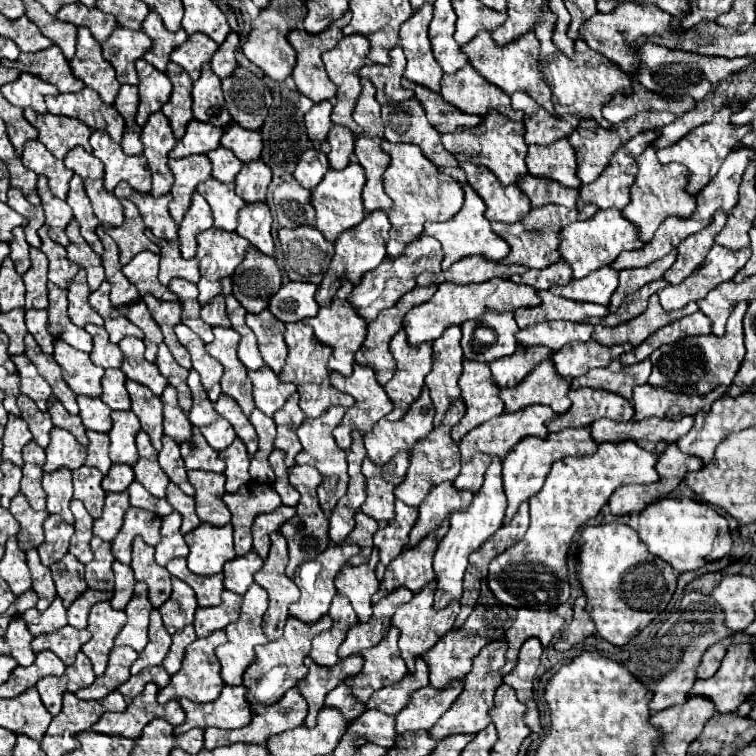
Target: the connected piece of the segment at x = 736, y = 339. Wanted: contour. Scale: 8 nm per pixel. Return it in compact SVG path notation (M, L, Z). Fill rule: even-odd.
M741 302L735 306L727 320L727 330L721 338L709 334L709 336L693 336L685 338L667 346L657 348L649 360L653 364L653 372L649 376L649 384L653 388L665 388L673 394L687 394L687 396L705 396L713 388L725 384L729 386L735 378L735 372L739 370L743 356L745 356L745 346L743 346L743 314L745 314L747 302Z

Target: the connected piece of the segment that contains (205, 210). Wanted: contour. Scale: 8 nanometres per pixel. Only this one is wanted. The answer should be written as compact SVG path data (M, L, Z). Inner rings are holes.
M195 192L191 208L187 210L181 226L179 226L179 244L183 258L195 258L197 254L197 234L209 230L213 226L209 204Z

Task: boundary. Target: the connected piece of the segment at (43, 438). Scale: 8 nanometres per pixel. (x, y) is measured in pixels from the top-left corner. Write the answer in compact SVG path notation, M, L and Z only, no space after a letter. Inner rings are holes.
M19 396L19 408L21 408L21 418L27 420L29 424L29 430L35 438L35 442L41 446L41 448L47 448L49 444L49 432L53 428L53 422L51 422L51 416L47 412L41 412L33 400L29 400L29 396Z

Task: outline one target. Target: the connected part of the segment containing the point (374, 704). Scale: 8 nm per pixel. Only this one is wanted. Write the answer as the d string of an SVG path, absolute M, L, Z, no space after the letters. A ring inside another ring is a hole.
M417 658L417 664L415 664L415 674L407 674L401 682L393 684L391 688L383 688L383 690L377 690L369 704L365 704L369 710L379 710L383 714L389 714L389 716L397 716L409 702L411 694L423 686L429 684L429 668L427 664L423 662L423 658Z

